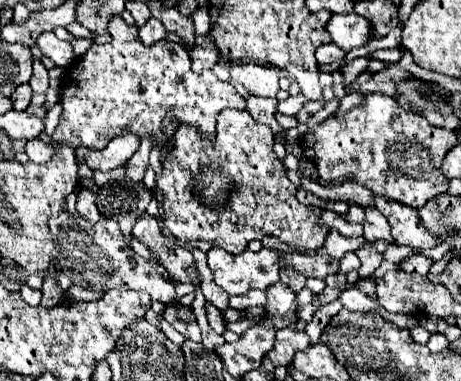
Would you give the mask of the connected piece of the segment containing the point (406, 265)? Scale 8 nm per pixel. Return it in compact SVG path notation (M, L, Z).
M414 255L414 257L404 259L404 261L400 263L400 269L402 269L402 271L416 271L416 273L426 275L428 269L430 269L430 265L432 265L432 261L430 261L428 257L424 257L424 255Z

